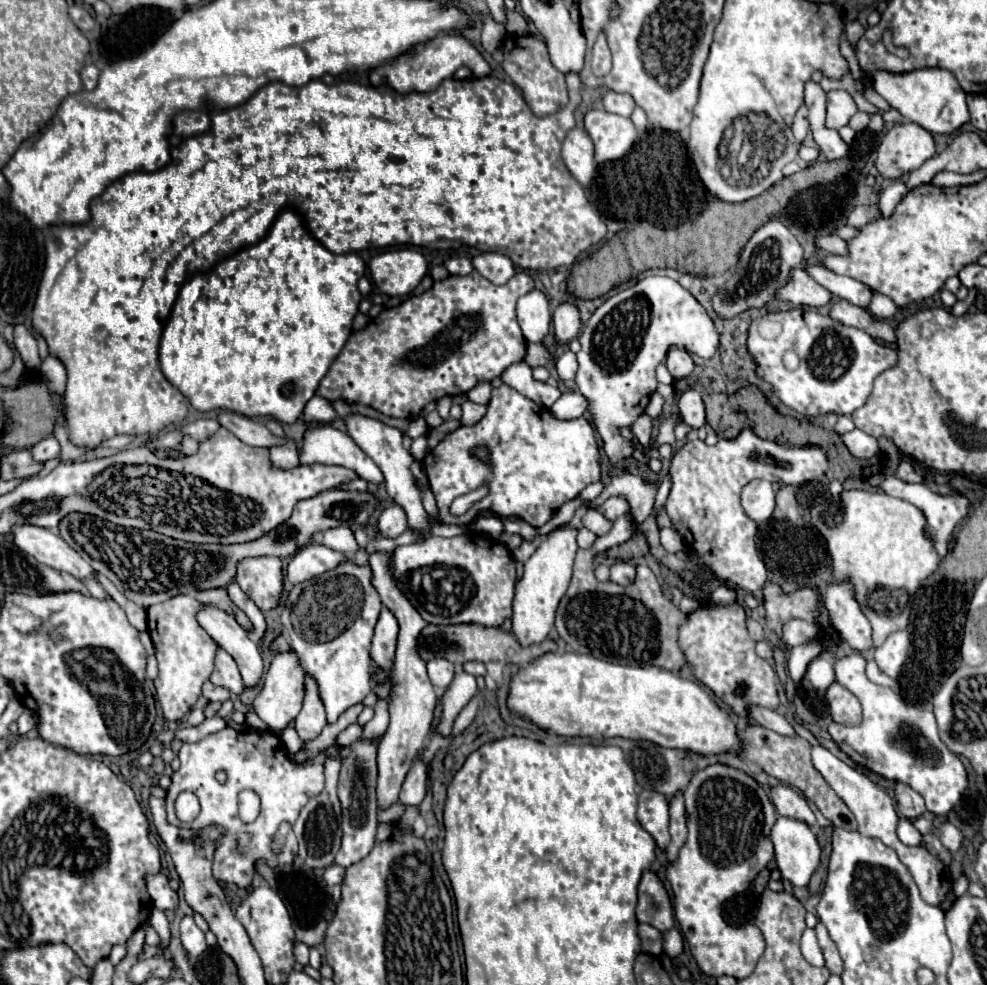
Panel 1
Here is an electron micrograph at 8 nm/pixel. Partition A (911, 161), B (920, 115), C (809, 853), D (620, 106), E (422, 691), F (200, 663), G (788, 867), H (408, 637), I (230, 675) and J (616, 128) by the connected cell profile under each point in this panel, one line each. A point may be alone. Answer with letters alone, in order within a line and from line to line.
A
B
C G
D
E H
F
I
J

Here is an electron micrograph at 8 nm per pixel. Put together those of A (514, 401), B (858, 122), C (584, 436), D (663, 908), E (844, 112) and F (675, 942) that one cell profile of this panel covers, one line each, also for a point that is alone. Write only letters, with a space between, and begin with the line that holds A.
A C
B
D
E
F

